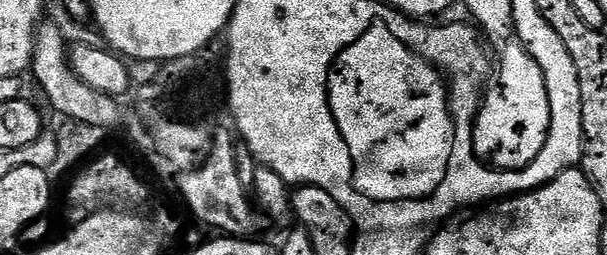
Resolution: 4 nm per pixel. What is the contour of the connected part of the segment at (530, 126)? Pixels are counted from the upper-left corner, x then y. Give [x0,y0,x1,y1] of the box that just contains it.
[474,55,550,170]

